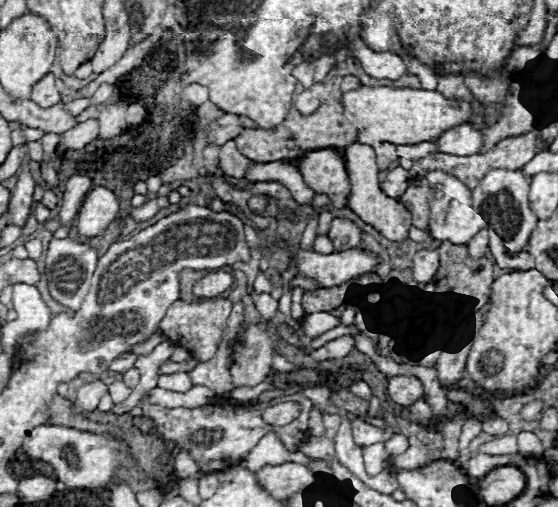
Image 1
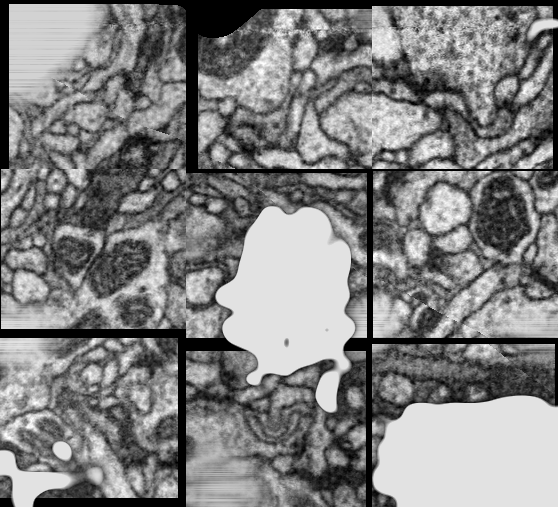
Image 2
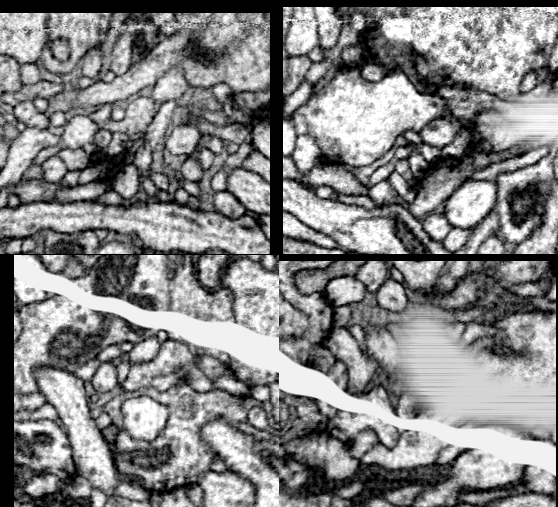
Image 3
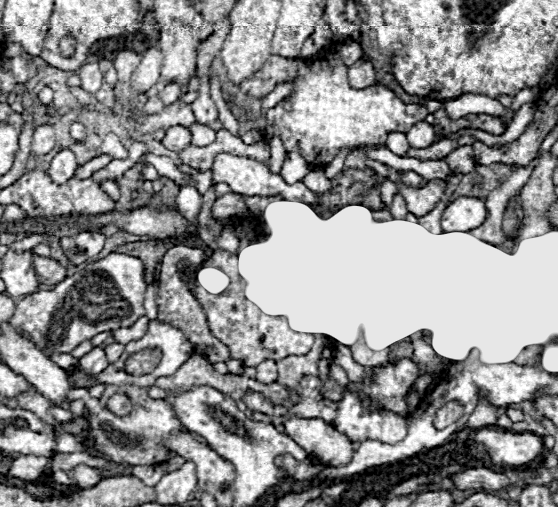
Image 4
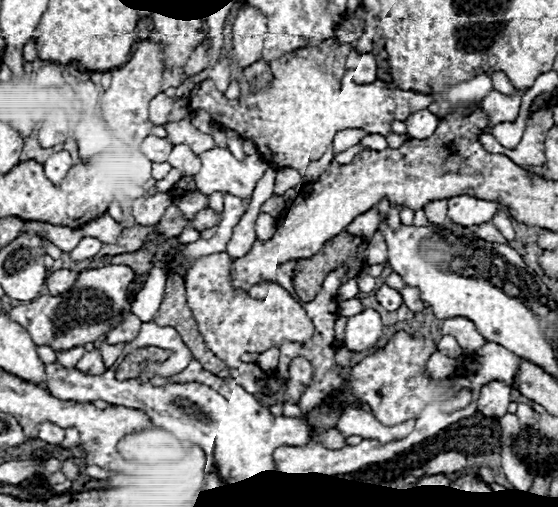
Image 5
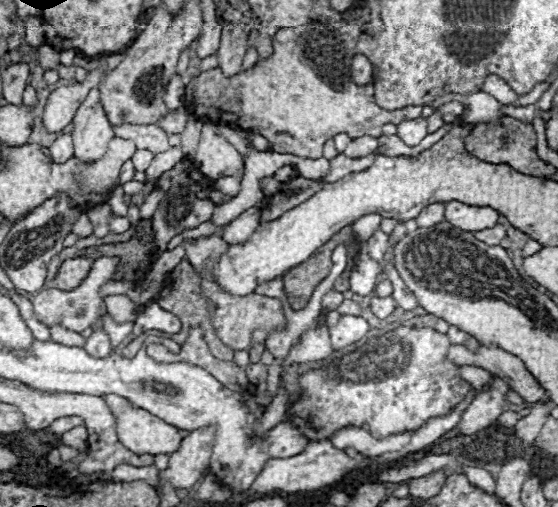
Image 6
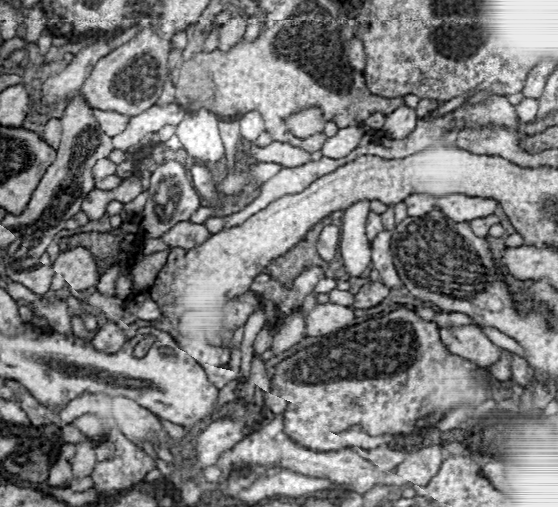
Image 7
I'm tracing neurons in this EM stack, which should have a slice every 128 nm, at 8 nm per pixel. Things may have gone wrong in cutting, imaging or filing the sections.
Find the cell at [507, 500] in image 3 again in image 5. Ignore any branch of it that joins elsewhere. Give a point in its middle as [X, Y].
[443, 463]

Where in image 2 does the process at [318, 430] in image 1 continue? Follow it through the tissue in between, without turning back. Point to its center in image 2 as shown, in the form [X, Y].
[285, 396]

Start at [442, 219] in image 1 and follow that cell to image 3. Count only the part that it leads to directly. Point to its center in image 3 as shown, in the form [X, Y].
[470, 204]

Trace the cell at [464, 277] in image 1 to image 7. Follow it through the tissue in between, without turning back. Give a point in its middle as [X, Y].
[480, 227]

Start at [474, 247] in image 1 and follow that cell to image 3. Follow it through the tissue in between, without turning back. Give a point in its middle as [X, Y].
[457, 238]

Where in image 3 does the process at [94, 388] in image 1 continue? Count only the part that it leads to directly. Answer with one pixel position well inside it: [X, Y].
[106, 377]

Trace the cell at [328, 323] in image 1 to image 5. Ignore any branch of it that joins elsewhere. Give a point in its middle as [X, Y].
[366, 283]

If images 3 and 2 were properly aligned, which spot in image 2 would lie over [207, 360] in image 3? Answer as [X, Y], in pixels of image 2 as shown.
[200, 363]

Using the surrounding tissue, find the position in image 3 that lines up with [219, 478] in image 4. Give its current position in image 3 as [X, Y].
[226, 497]

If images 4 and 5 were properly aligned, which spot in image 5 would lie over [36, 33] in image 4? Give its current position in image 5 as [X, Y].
[32, 41]

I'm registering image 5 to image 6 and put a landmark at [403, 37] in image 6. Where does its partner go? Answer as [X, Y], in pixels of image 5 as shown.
[407, 29]

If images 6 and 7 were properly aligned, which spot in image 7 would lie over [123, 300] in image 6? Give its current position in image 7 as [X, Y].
[114, 294]

